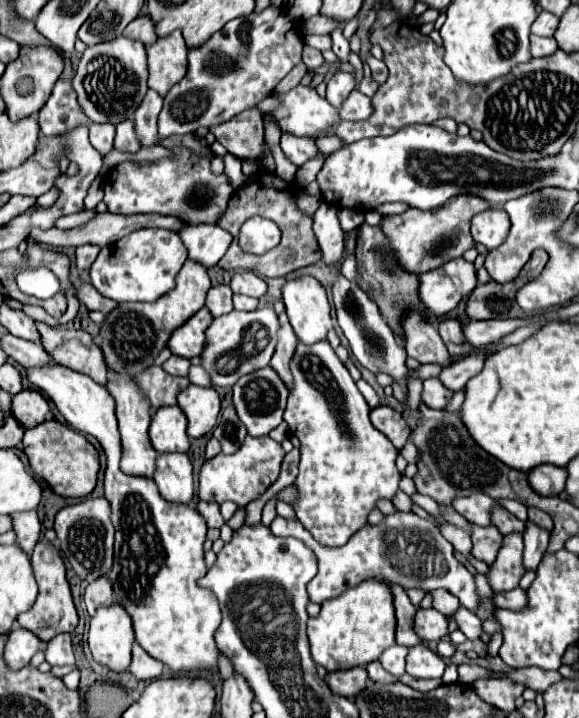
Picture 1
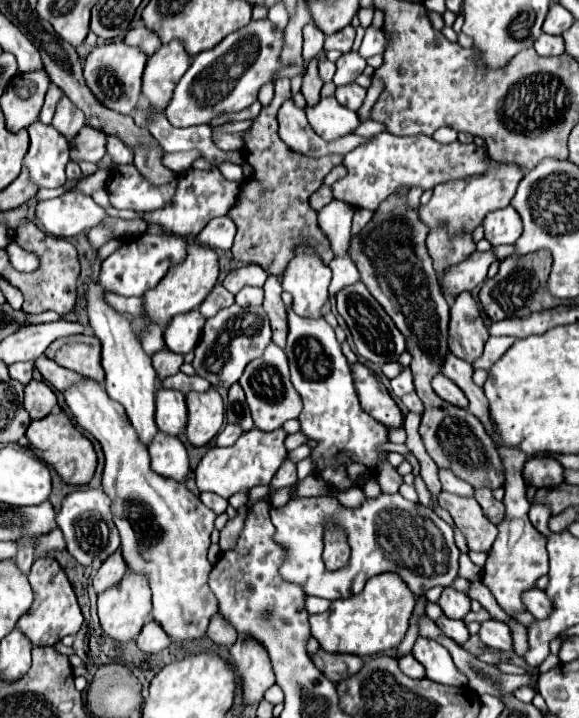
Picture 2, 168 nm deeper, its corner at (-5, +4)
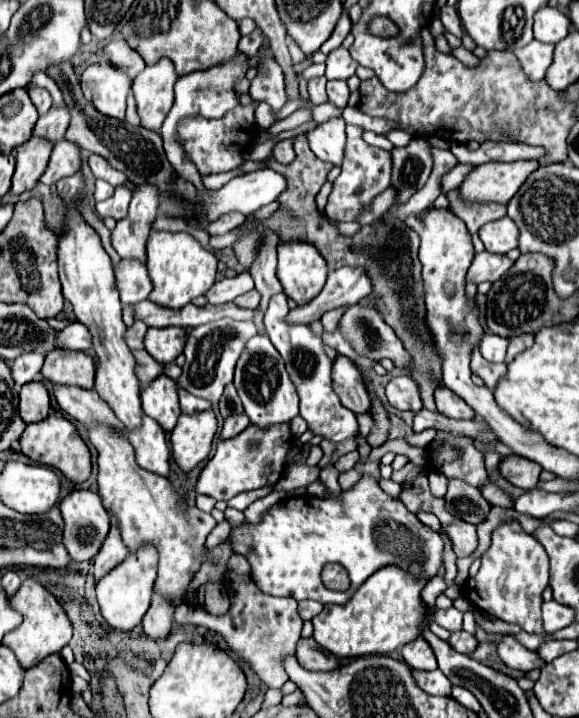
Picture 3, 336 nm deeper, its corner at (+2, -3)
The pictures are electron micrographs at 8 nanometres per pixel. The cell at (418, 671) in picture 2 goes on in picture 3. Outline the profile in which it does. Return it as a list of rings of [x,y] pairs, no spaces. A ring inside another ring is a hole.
[[[413,671],[415,683],[429,695],[451,695],[451,683],[449,679],[439,671]]]

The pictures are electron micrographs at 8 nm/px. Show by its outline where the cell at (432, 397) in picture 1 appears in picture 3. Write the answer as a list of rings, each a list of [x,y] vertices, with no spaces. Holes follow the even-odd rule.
[[[447,387],[435,389],[435,405],[439,413],[451,419],[471,419],[473,417],[473,409],[459,395],[451,393],[451,389]]]

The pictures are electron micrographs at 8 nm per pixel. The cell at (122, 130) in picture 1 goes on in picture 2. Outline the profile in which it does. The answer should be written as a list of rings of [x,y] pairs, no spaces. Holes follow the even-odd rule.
[[[108,138],[106,150],[108,150],[108,156],[112,158],[114,168],[124,166],[124,164],[132,164],[132,158],[134,158],[132,150],[126,150],[126,146],[122,146],[122,142],[118,142],[118,138]]]

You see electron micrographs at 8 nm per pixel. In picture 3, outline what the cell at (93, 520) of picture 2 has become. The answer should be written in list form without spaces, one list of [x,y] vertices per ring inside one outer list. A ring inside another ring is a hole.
[[[71,491],[59,503],[59,511],[65,521],[63,545],[69,551],[73,561],[93,561],[95,553],[99,553],[99,545],[103,545],[109,533],[109,515],[101,505],[101,497],[93,491]]]

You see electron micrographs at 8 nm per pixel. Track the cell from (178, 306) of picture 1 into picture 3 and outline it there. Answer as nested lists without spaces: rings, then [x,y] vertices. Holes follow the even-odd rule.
[[[151,231],[147,241],[147,269],[153,281],[153,291],[149,293],[149,299],[167,309],[181,309],[195,297],[205,295],[207,289],[211,289],[211,285],[215,283],[217,259],[187,233]]]

